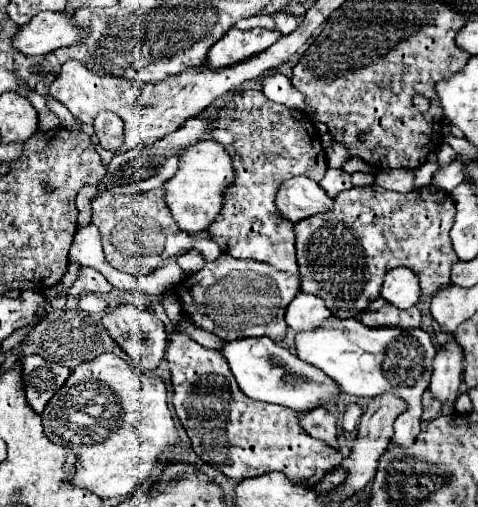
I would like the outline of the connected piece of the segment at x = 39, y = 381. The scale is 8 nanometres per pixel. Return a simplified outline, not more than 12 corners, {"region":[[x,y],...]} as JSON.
{"region":[[24,356],[24,390],[40,414],[72,370]]}

